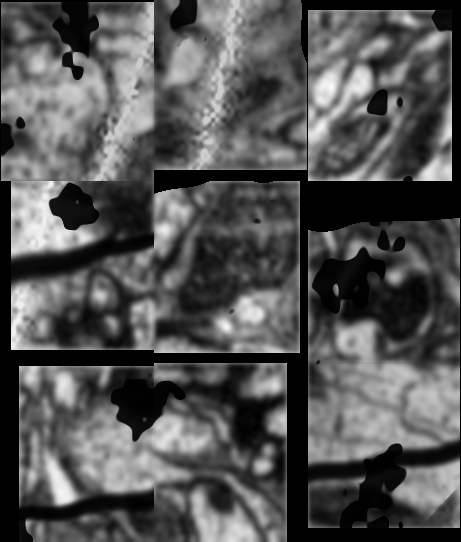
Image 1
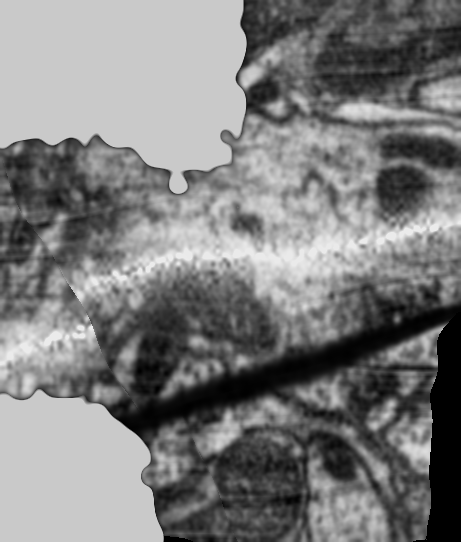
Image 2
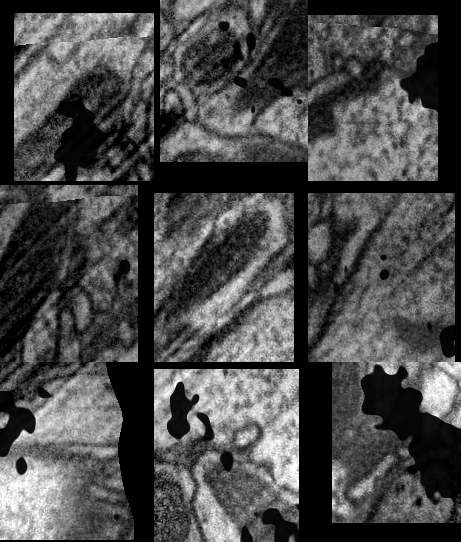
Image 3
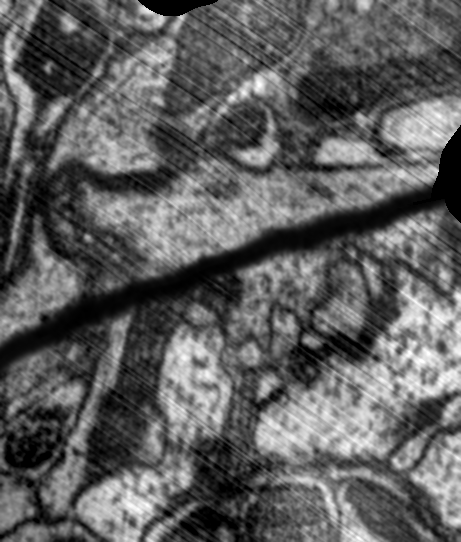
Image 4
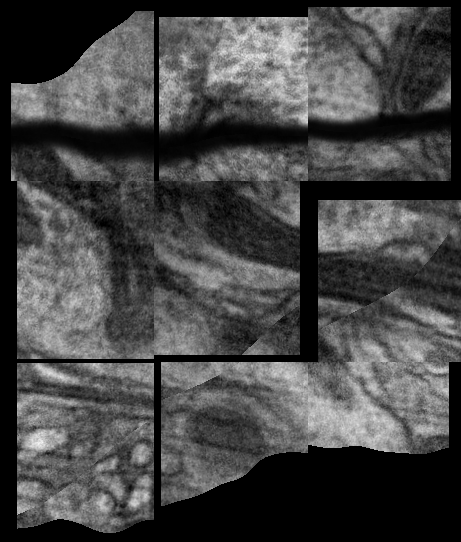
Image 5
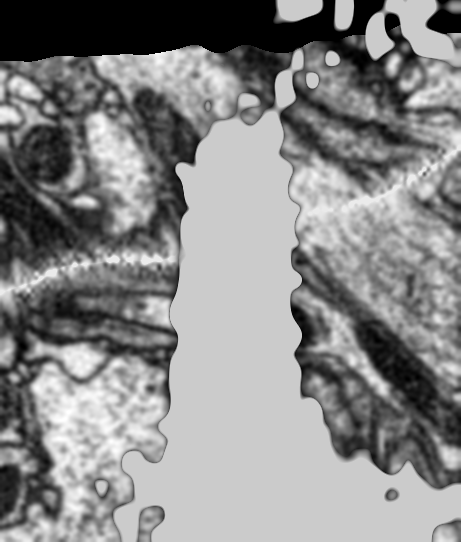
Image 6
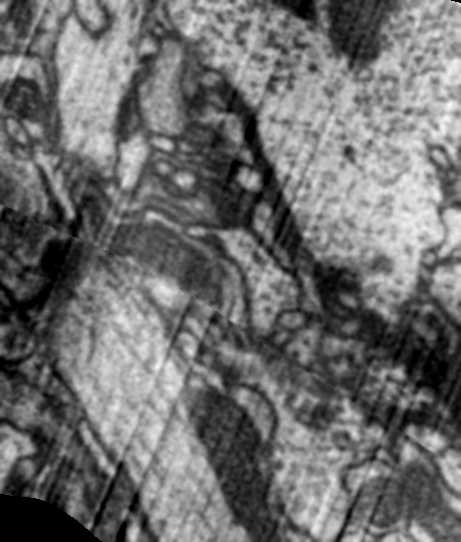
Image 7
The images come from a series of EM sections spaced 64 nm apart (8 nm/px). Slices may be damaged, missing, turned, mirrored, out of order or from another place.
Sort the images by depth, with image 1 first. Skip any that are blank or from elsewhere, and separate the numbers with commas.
1, 2, 4, 5, 3, 6, 7

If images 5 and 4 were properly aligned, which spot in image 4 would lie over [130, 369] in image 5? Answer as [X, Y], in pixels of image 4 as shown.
[44, 200]

